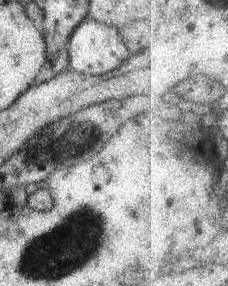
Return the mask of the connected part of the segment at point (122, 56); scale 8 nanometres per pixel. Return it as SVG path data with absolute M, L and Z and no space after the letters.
M93 18L84 19L75 32L71 34L65 48L69 58L69 69L79 72L83 76L103 76L123 66L123 62L130 58L129 50L116 27L97 22Z

